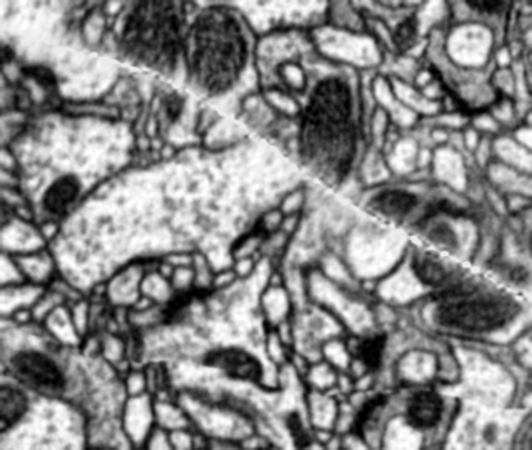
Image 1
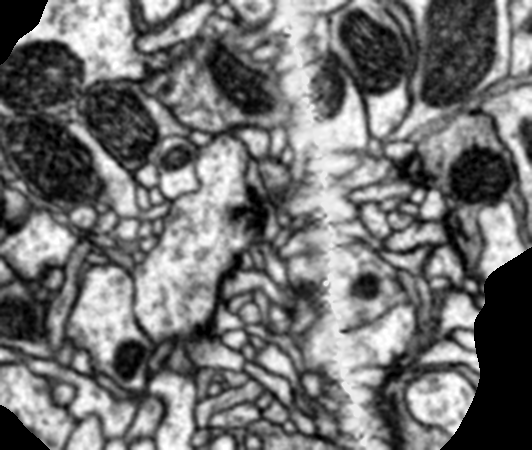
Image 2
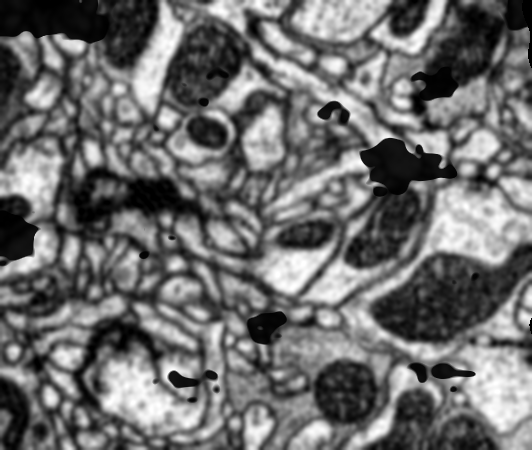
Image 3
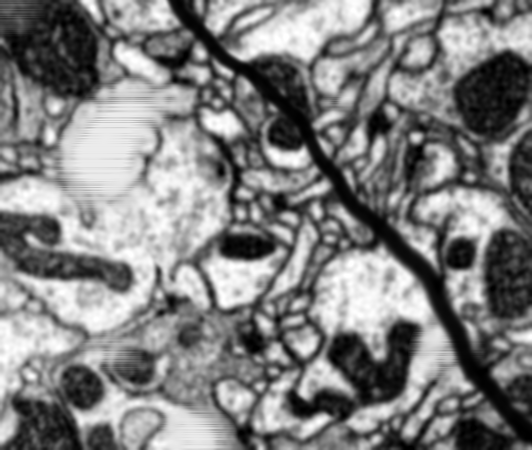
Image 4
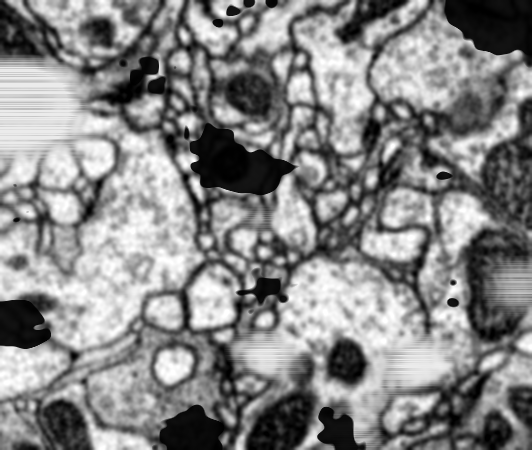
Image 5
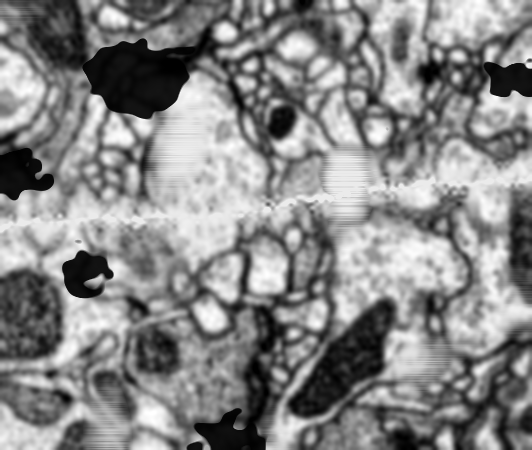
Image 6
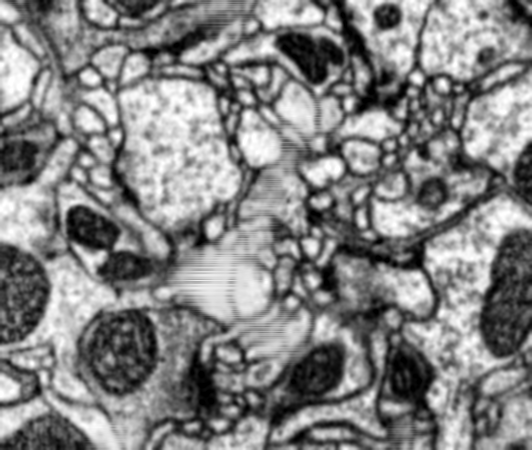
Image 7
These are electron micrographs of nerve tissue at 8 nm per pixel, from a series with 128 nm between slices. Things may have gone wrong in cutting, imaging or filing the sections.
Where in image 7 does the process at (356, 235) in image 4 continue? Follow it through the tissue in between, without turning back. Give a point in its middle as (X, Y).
(295, 105)

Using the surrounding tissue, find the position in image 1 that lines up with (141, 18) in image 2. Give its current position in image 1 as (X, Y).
(318, 10)

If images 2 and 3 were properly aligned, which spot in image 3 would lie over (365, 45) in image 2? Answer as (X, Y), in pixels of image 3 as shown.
(393, 229)

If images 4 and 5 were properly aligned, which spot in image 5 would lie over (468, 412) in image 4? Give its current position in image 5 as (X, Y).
(420, 440)

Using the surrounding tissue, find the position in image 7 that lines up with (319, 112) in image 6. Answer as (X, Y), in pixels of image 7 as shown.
(293, 129)

